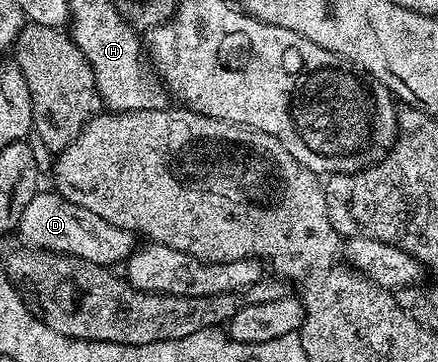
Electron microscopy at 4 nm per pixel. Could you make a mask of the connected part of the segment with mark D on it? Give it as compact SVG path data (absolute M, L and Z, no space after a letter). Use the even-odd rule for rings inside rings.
M40 189L35 194L25 213L21 213L17 231L23 234L22 242L28 247L54 251L60 255L76 255L79 259L104 265L122 264L131 258L132 251L137 247L135 232L113 225L97 217L97 213L81 209L81 205L65 201L65 197L61 197L54 189Z

